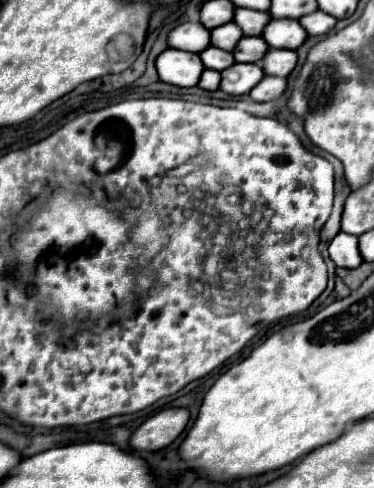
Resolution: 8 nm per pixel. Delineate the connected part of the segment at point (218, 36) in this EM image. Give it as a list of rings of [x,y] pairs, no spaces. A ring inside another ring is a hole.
[[[236,22],[218,26],[218,28],[214,28],[210,34],[212,34],[212,40],[210,40],[212,46],[222,48],[222,50],[230,50],[230,52],[236,48],[236,42],[244,36],[242,30],[240,30],[240,26],[238,26]]]

